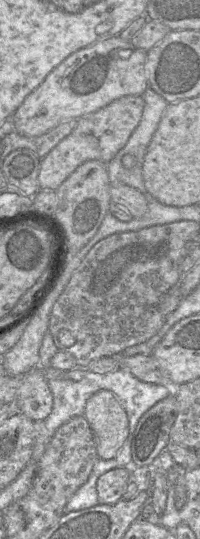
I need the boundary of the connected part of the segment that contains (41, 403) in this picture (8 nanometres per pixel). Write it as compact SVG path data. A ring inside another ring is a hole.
M33 369L22 376L18 389L17 411L33 421L44 420L52 411L53 395L45 373Z

